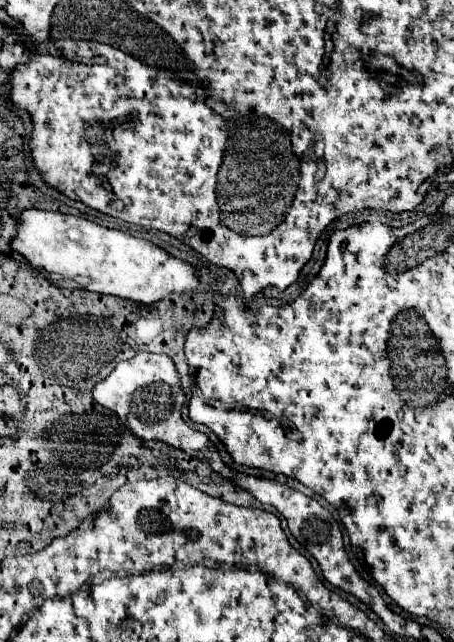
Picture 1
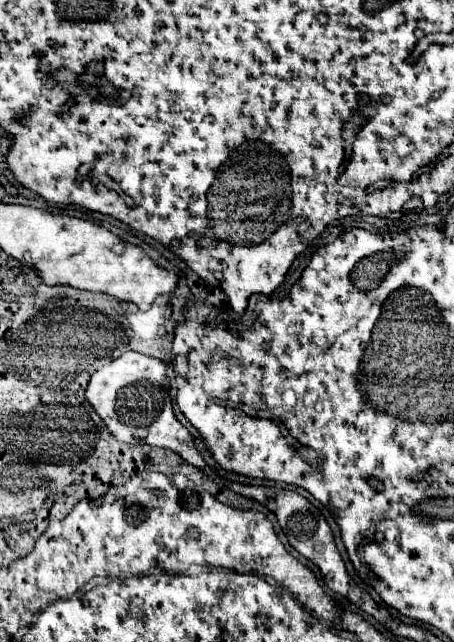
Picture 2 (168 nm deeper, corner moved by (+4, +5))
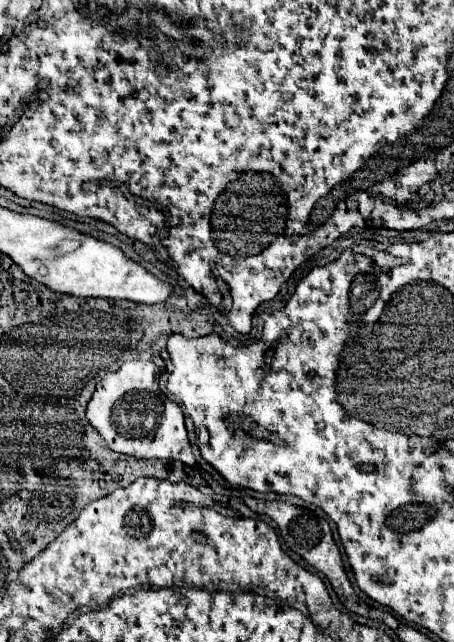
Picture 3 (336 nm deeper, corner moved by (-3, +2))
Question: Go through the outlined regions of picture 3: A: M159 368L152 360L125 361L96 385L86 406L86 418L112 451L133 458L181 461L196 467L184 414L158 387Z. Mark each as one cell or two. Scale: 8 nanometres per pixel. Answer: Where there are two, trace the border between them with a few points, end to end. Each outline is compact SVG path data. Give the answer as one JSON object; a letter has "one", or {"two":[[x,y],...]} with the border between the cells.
{"A":"one"}

